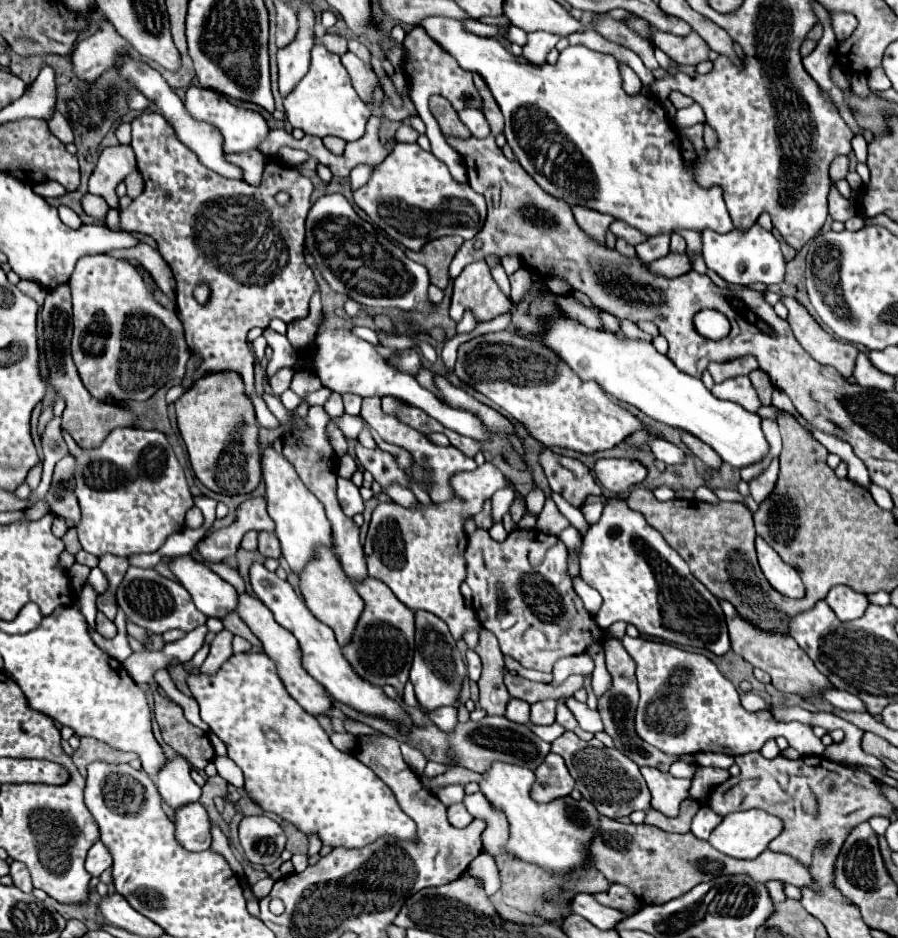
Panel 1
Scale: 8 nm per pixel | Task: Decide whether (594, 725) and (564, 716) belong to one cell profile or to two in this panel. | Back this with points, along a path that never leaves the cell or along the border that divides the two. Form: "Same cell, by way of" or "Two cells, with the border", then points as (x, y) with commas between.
Two cells, with the border (566, 703), (575, 719), (579, 722), (581, 729), (594, 734)

